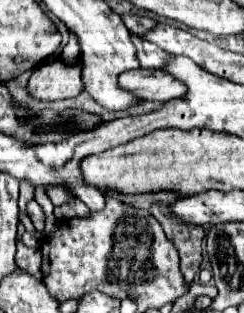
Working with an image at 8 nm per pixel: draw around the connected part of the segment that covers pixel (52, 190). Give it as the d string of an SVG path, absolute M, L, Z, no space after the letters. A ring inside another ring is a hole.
M44 186L48 198L52 200L54 206L62 206L62 204L68 204L74 200L74 196L68 194L68 188L62 188L62 186Z

